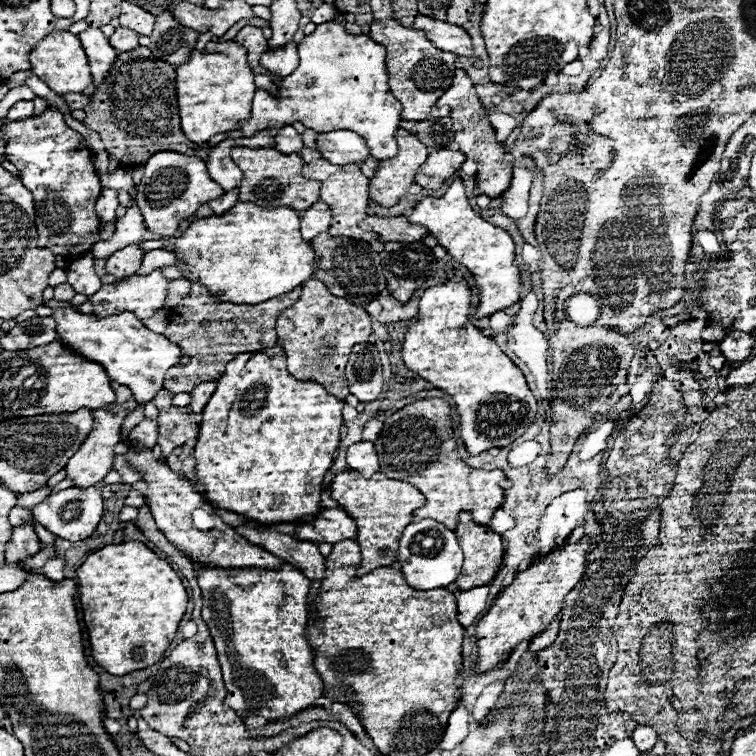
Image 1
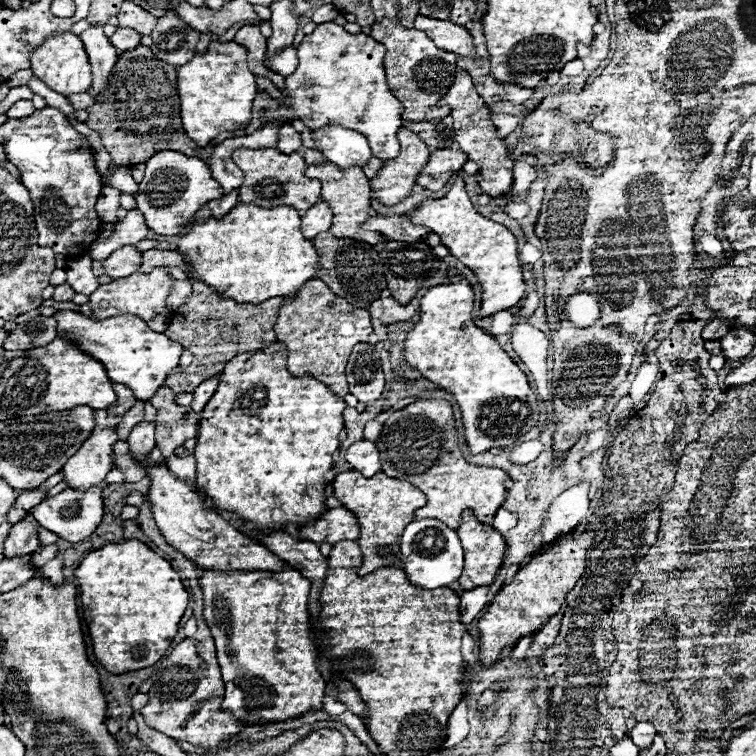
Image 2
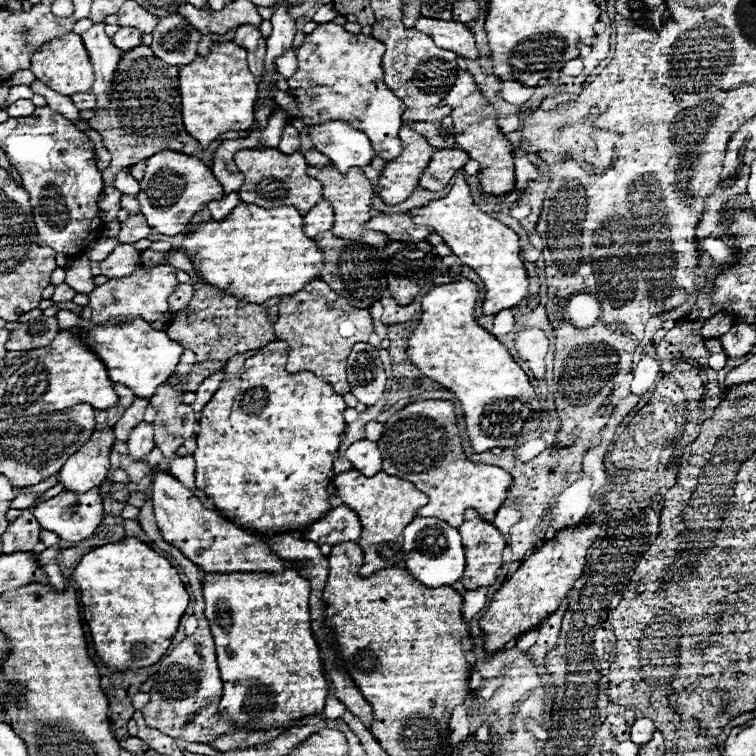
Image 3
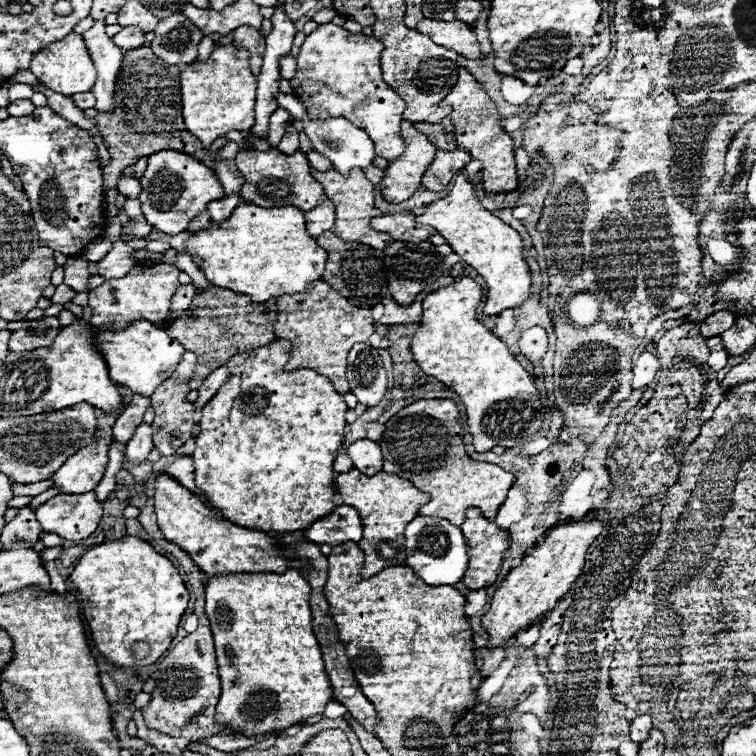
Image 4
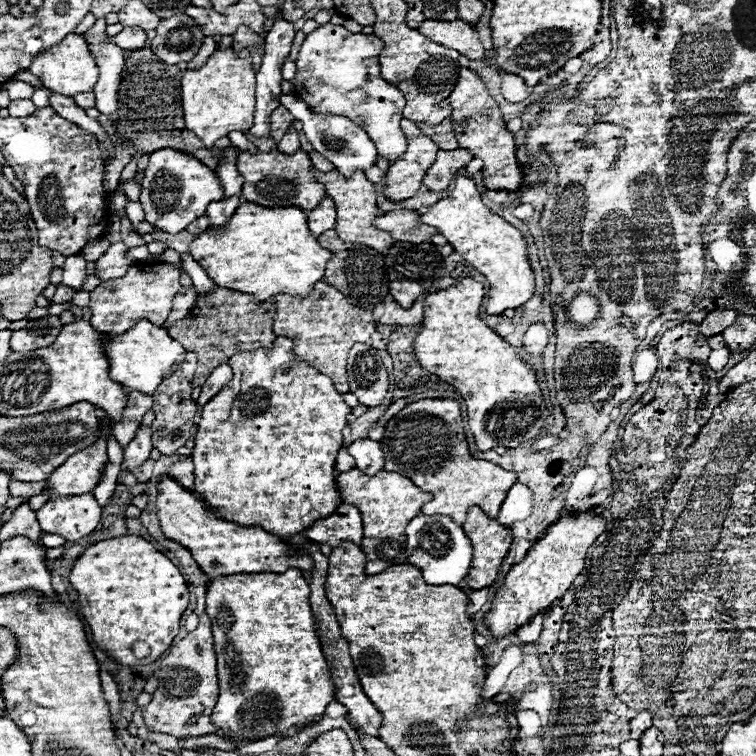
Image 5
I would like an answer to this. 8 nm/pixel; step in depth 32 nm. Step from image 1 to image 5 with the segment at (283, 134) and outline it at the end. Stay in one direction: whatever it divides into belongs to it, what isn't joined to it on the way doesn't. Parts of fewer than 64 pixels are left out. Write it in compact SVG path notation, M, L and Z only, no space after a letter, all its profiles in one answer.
M290 128L284 138L278 142L278 150L284 154L294 154L300 148L300 140L298 140L298 132L294 128Z

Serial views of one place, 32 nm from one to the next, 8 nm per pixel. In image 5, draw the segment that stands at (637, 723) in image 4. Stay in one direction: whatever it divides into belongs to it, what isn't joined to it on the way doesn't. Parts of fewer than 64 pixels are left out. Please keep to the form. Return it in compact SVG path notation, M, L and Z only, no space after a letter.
M646 710L638 712L638 714L630 720L632 738L634 738L634 740L640 740L640 736L644 734L644 730L646 730L650 724L652 724L652 716L650 716L650 712L646 712Z

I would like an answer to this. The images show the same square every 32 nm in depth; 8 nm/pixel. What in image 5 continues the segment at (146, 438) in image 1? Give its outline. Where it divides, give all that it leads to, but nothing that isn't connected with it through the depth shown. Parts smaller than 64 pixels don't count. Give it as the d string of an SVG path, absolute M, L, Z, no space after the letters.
M140 428L136 432L134 440L124 448L122 472L134 472L134 470L138 470L150 458L150 450L152 450L150 428Z

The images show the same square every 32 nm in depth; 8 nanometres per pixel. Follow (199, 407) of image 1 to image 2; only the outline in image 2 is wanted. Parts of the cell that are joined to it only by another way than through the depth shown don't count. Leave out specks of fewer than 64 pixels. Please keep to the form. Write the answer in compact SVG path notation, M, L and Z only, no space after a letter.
M214 376L214 378L208 378L206 382L202 382L196 390L194 390L194 400L192 400L192 410L194 412L202 412L206 402L212 398L214 390L218 388L218 382L220 382L220 376Z

